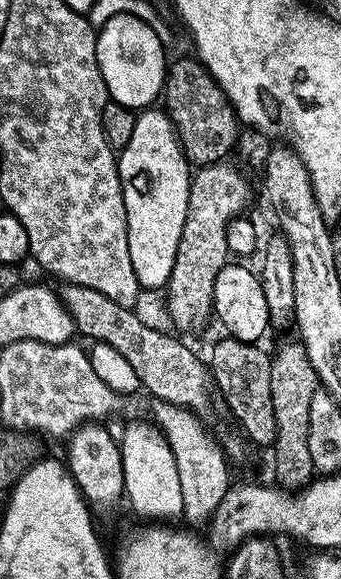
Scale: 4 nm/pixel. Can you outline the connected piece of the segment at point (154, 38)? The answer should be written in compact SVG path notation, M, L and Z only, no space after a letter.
M119 16L98 32L97 54L100 71L109 89L110 100L134 111L152 108L164 94L169 58L158 33L140 17Z

